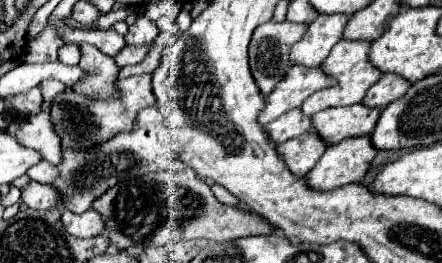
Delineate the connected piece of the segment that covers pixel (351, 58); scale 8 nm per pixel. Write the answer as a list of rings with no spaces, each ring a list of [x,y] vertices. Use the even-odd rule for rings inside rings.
[[[338,41],[338,43],[332,47],[330,55],[320,63],[320,69],[322,69],[328,77],[334,79],[334,85],[324,87],[324,89],[316,91],[314,95],[310,95],[310,97],[302,103],[300,111],[302,111],[304,115],[312,117],[316,111],[324,111],[324,109],[328,109],[328,107],[344,107],[344,105],[356,105],[356,103],[360,103],[360,101],[364,99],[366,91],[368,91],[368,89],[380,79],[380,75],[382,75],[376,67],[372,67],[372,65],[368,63],[368,47],[370,47],[370,43],[362,43],[362,41]]]

